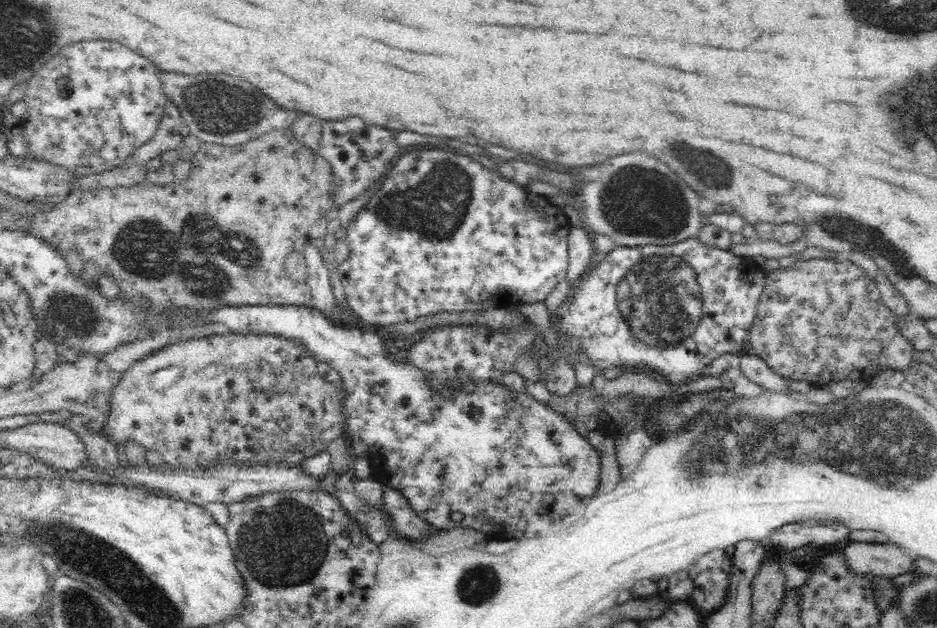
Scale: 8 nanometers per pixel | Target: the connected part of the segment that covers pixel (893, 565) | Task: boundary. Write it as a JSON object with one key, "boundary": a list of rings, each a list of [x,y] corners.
{"boundary":[[[858,542],[856,544],[850,544],[844,552],[843,563],[845,567],[858,574],[858,576],[868,576],[870,578],[874,576],[880,576],[882,578],[894,579],[901,575],[906,575],[910,572],[912,562],[904,554],[900,554],[898,547],[889,544],[876,544],[868,542]]]}

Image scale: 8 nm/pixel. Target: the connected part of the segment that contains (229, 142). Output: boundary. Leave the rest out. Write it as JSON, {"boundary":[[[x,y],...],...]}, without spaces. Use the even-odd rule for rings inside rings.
{"boundary":[[[161,72],[166,95],[174,99],[174,103],[180,107],[183,119],[189,128],[189,144],[217,143],[223,146],[239,146],[257,140],[259,136],[272,129],[290,127],[293,118],[290,118],[288,110],[278,106],[266,92],[258,90],[252,82],[240,76],[226,76],[226,74],[198,74],[198,76],[186,76],[182,73]]]}

